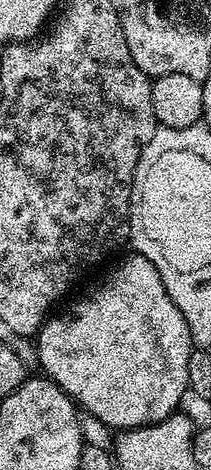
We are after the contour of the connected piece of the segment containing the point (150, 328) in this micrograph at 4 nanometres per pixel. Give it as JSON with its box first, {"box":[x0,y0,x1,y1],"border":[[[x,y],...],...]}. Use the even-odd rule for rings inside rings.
{"box":[37,254,193,430],"border":[[[131,254],[128,260],[123,260],[84,300],[79,300],[71,309],[68,310],[67,316],[52,315],[44,320],[43,327],[37,333],[37,349],[38,349],[38,367],[43,367],[48,377],[54,380],[72,401],[84,413],[95,415],[102,423],[107,424],[111,430],[126,430],[128,428],[143,428],[147,424],[156,424],[161,422],[167,416],[172,415],[179,408],[182,395],[188,390],[187,379],[189,378],[189,354],[193,350],[191,343],[191,331],[185,322],[185,318],[181,314],[181,310],[177,310],[177,306],[173,302],[173,298],[169,298],[169,294],[165,290],[165,286],[161,282],[161,274],[157,274],[157,270],[153,266],[153,262],[149,262],[149,258],[138,254]]]}

